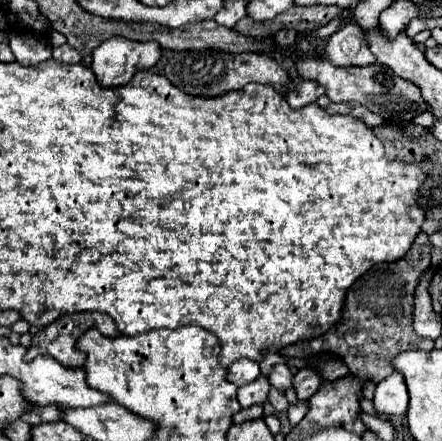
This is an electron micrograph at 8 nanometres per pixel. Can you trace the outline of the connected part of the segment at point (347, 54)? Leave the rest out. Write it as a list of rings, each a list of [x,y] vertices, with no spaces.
[[[355,22],[345,24],[329,38],[323,58],[339,66],[359,66],[375,62],[375,56],[369,52],[367,40],[363,38],[363,30]]]

